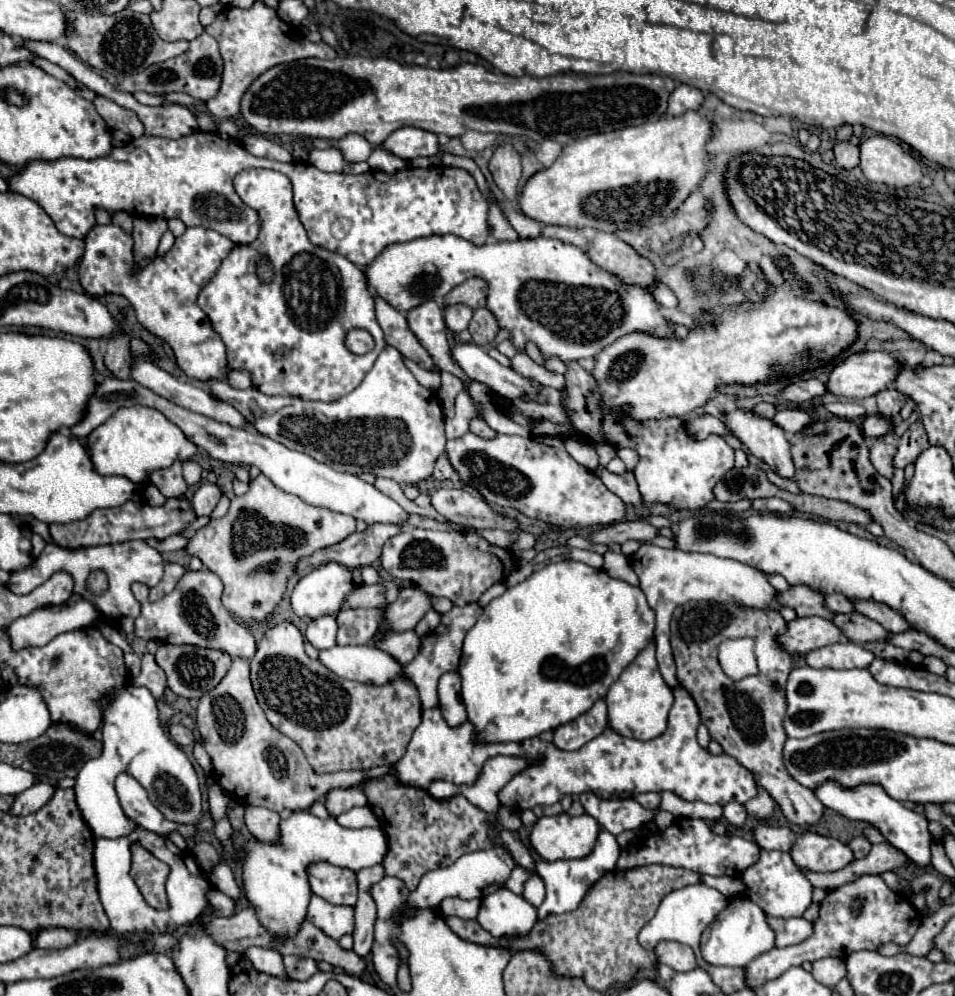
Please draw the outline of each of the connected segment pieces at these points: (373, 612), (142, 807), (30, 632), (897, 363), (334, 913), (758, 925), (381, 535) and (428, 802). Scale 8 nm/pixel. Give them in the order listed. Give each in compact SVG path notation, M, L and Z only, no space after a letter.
M367 608L367 610L341 610L337 614L339 632L337 632L337 644L371 644L373 634L379 628L379 622L383 618L385 610Z
M121 772L115 780L115 790L125 816L133 820L139 828L145 828L161 836L167 836L169 832L179 832L183 838L191 838L195 834L195 826L183 826L165 820L163 814L151 804L145 788L133 776Z
M73 594L69 598L69 602L65 602L63 606L49 606L49 608L33 610L31 614L13 620L9 624L7 634L9 634L9 642L11 642L13 650L23 650L23 648L29 648L29 646L45 646L55 636L59 636L63 632L69 632L69 630L91 626L95 620L99 620L99 612L93 608L93 604L83 600L81 596Z
M877 350L877 352L861 352L861 354L853 354L849 356L845 362L837 364L829 376L829 384L827 384L827 390L835 396L841 396L841 398L851 398L851 400L863 400L867 396L875 396L879 394L881 390L889 388L899 370L903 368L903 362L895 356L891 356L889 352L883 352L883 350Z
M311 896L307 920L313 922L325 936L339 940L353 932L353 906L333 906L319 896Z
M733 898L701 936L703 958L715 966L747 966L753 958L771 950L773 946L775 934L765 920L765 912L749 898Z
M371 524L363 532L361 542L359 542L359 534L353 532L343 542L339 542L335 546L329 546L329 548L323 548L309 558L303 558L297 566L297 570L301 572L301 570L307 570L311 566L321 566L321 564L327 564L327 562L339 562L339 564L343 564L351 570L371 566L381 556L383 544L399 532L401 532L401 528L395 526L395 524Z
M385 776L367 784L367 804L389 838L389 852L383 860L385 874L403 880L409 890L415 890L425 872L451 866L467 852L495 846L489 838L489 820L495 818L483 814L463 796L435 800L425 790L399 784L395 778Z

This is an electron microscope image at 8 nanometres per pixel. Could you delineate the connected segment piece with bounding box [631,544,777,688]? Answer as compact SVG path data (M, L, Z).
M641 544L641 548L631 556L631 566L639 576L641 590L647 596L649 608L655 612L655 644L657 644L657 664L663 680L675 688L675 662L671 654L670 622L673 610L679 604L689 600L713 600L713 602L727 602L737 606L751 606L751 608L767 608L775 598L775 588L767 582L767 576L761 574L757 568L745 566L737 560L717 558L713 554L685 554L683 550L665 550L655 544Z

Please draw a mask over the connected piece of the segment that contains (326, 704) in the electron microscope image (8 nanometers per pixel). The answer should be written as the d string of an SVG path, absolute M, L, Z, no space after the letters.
M279 622L263 634L263 640L257 644L257 654L251 660L251 682L267 720L273 728L299 744L317 774L369 770L373 766L393 764L405 754L415 728L421 724L421 700L417 698L417 688L409 678L399 676L383 686L343 680L327 670L319 660L311 660L305 654L301 632L289 622Z

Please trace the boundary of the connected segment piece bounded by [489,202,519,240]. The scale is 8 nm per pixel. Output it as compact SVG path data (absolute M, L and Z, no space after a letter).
M493 202L491 204L491 212L489 212L489 224L491 224L491 232L497 240L517 240L517 232L511 228L511 224L507 222L505 214L501 212L499 206L495 206Z

